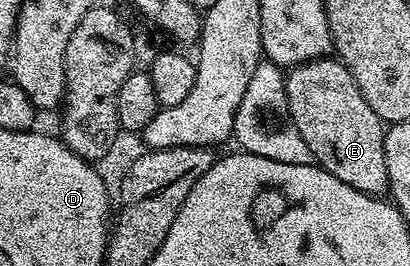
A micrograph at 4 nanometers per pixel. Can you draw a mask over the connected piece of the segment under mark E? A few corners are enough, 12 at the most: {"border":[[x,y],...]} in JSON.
{"border":[[338,57],[286,71],[315,162],[388,193],[385,123]]}

